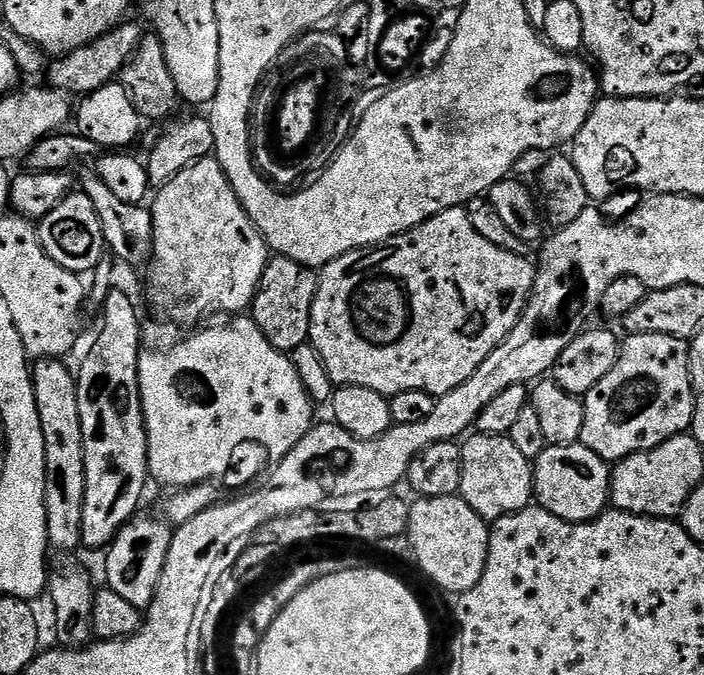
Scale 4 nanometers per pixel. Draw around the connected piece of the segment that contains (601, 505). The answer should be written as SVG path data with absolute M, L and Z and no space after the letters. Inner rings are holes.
M553 444L534 461L532 470L534 500L539 507L546 509L563 520L581 524L584 520L595 520L610 504L610 468L594 450L585 444Z

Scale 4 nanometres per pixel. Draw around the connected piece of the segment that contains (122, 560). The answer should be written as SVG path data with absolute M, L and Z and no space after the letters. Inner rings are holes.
M143 514L125 524L108 545L104 560L106 586L114 594L119 594L130 606L146 610L152 605L158 582L162 578L162 566L166 566L166 554L170 550L173 529L159 518L151 520Z

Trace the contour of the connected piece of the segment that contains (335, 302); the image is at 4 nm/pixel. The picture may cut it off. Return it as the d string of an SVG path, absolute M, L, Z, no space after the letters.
M463 207L440 212L437 216L429 218L425 224L419 224L401 236L391 236L389 240L382 244L373 244L371 248L356 248L319 269L316 297L310 314L308 338L311 347L318 350L326 366L326 374L330 374L333 385L341 388L362 386L366 390L380 392L386 397L398 394L402 390L422 390L437 398L445 396L450 390L462 386L462 382L466 382L466 378L470 378L470 374L474 374L474 370L482 366L485 358L505 340L518 322L536 277L533 261L528 259L527 255L519 256L494 246L494 242L486 242L486 238L482 238L482 234L478 234L478 230L470 226L470 218Z

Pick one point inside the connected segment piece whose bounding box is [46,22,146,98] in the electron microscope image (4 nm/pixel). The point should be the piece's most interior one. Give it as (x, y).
(99, 63)

